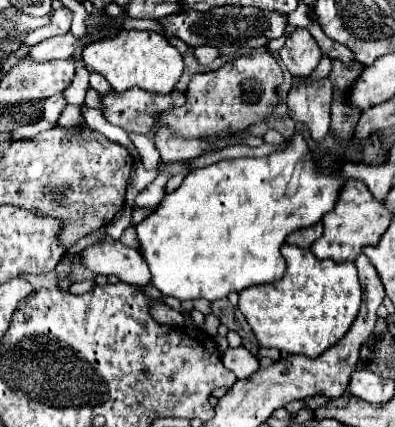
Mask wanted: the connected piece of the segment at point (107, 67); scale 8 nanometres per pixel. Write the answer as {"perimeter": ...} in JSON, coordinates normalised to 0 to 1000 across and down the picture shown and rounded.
{"perimeter":[[[309,68],[299,82],[248,91],[223,101],[208,119],[213,148],[263,176],[289,213],[309,218],[334,204],[354,204],[385,218],[430,218],[461,180],[466,143],[446,110],[425,101],[425,91],[395,73],[324,73]]]}

